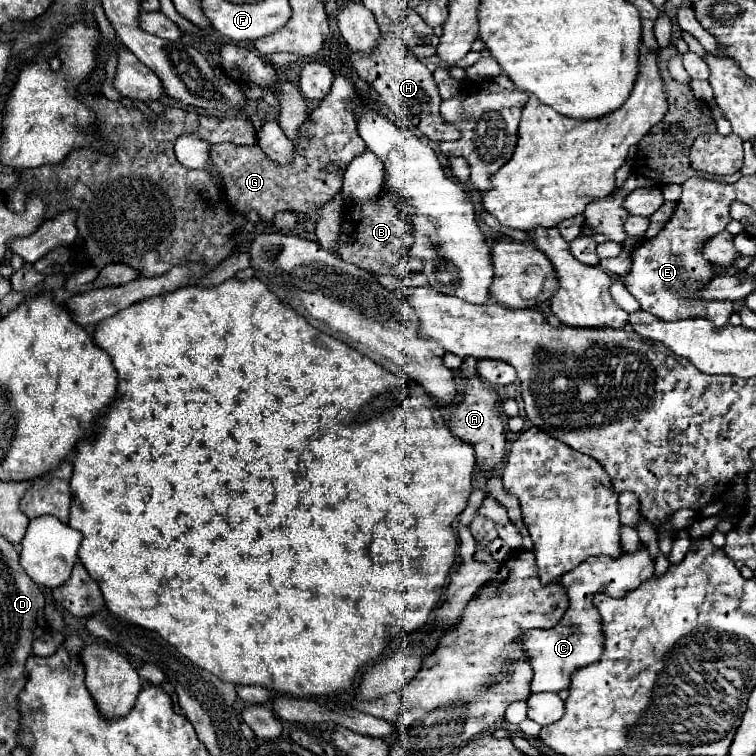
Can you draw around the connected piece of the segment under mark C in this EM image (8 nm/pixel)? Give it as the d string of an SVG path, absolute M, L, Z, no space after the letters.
M641 547L637 553L623 553L617 559L611 557L597 557L587 563L581 563L563 579L559 579L559 585L565 587L569 605L561 617L561 621L551 629L531 629L527 635L521 635L519 643L523 645L525 657L533 667L533 693L541 691L553 691L559 693L561 689L569 687L569 679L575 669L593 663L603 653L601 645L601 627L595 621L595 605L593 595L605 593L615 599L627 595L629 591L635 591L635 587L641 587L643 581L651 579L653 575L653 559L649 557L647 547Z

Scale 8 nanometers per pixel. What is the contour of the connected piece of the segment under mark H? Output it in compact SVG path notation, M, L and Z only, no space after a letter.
M383 33L381 45L375 53L371 55L351 53L351 63L357 69L359 77L367 81L379 93L381 101L395 113L395 117L413 121L427 139L455 141L461 137L461 131L455 125L445 125L445 119L441 119L441 113L439 113L441 97L431 71L411 51L407 51L399 39Z

